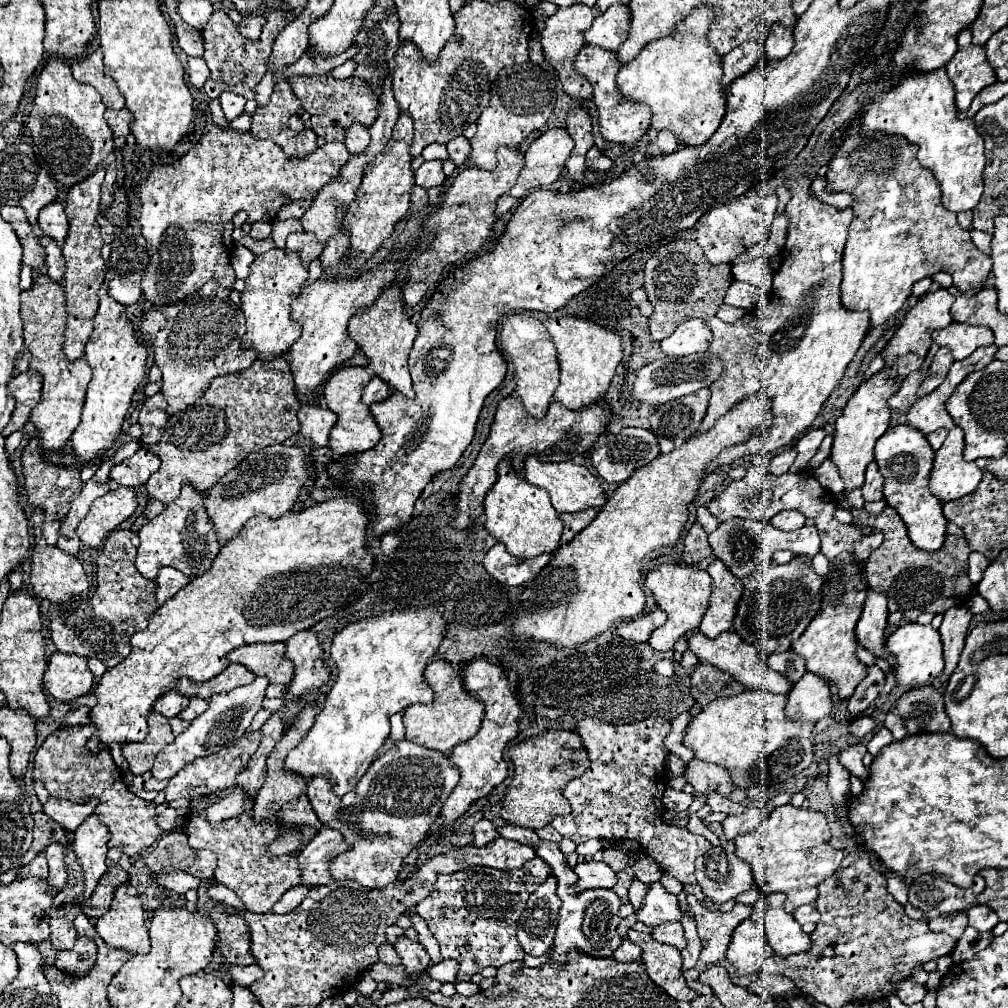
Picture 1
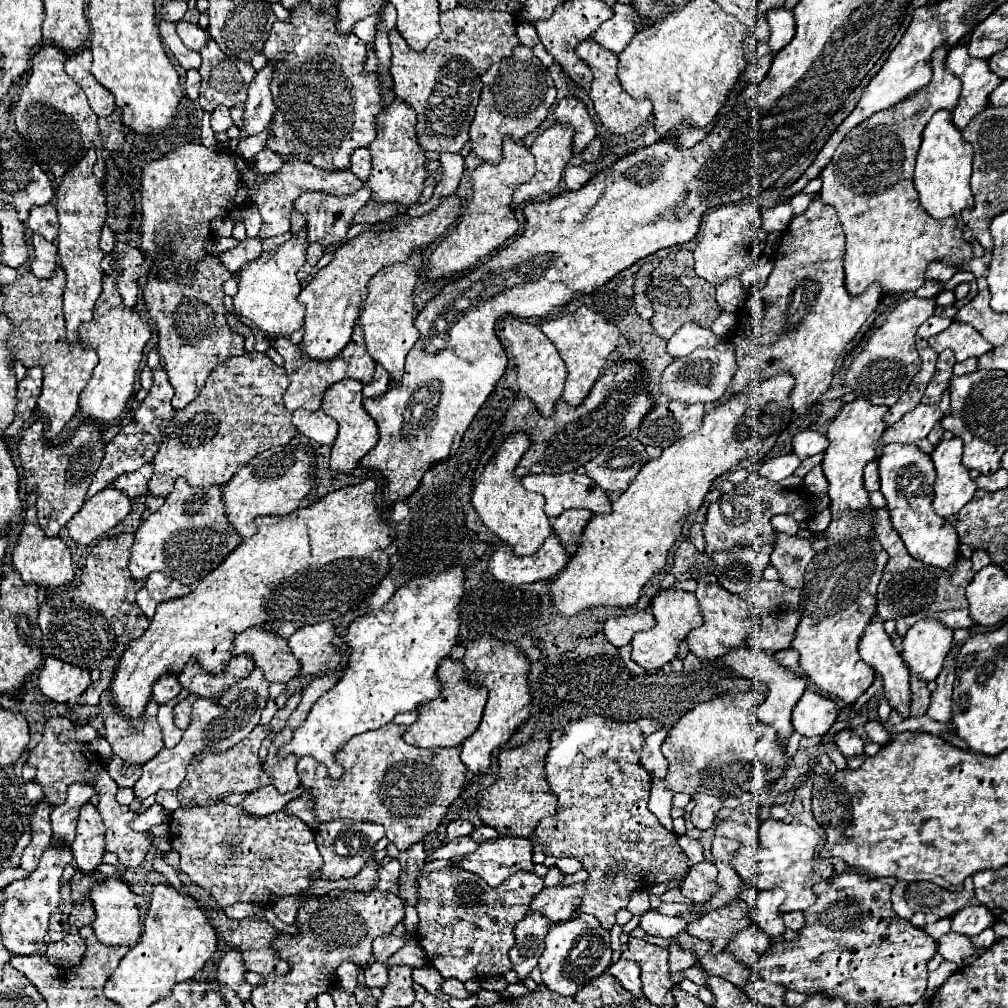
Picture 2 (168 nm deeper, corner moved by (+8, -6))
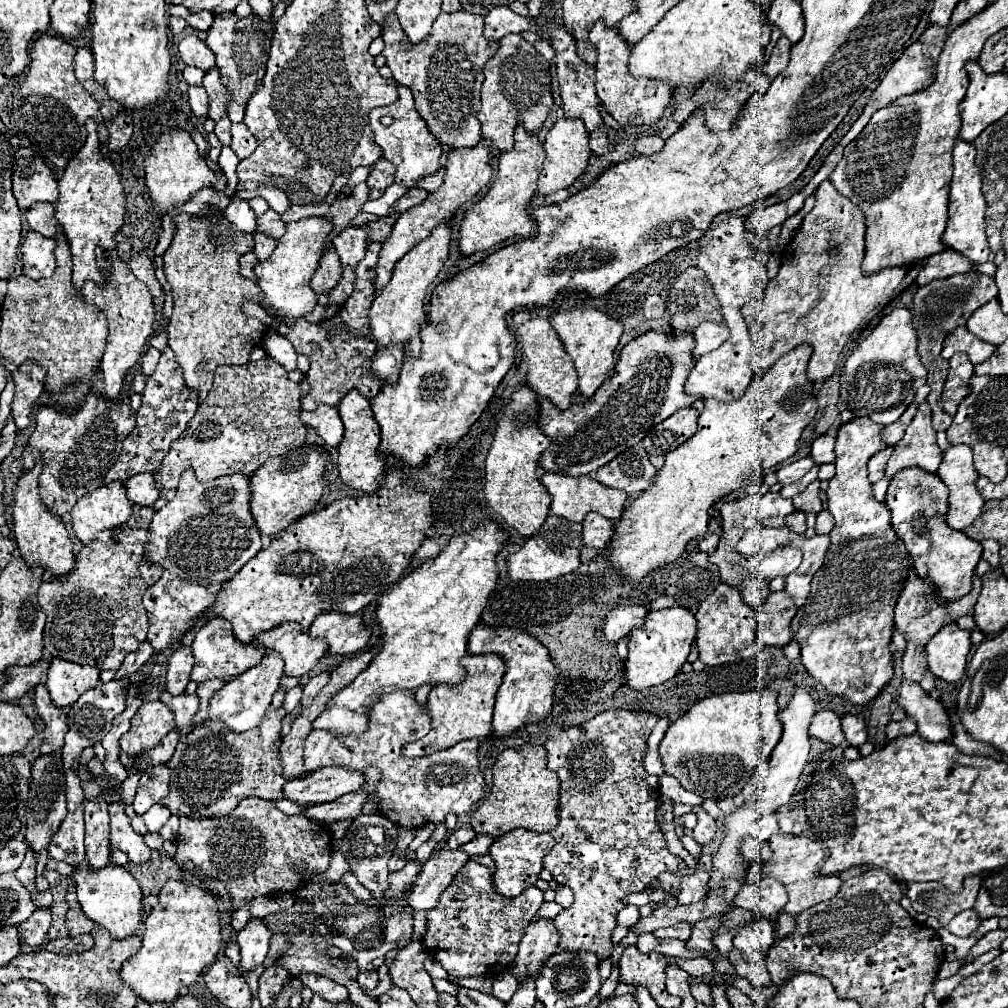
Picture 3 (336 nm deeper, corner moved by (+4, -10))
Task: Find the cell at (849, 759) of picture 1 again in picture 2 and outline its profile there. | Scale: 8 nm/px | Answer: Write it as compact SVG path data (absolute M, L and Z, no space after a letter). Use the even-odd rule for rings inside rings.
M844 728L844 730L840 730L836 734L836 744L838 744L838 748L840 748L840 752L844 756L862 754L862 746L864 746L864 742L860 740L860 736L854 734L854 732L850 732L848 728Z

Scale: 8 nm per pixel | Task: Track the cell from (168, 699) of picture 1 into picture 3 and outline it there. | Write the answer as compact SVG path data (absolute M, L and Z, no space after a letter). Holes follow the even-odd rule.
M180 646L180 650L174 650L168 660L168 672L166 672L166 692L172 696L178 696L186 690L190 682L190 670L192 670L194 658L190 646Z

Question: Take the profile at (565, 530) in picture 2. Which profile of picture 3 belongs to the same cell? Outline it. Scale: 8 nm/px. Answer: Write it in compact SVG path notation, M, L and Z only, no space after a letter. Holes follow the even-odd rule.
M588 512L586 518L582 520L582 550L580 550L580 560L588 562L594 556L598 556L608 538L612 538L614 524L612 520L600 516L598 512Z

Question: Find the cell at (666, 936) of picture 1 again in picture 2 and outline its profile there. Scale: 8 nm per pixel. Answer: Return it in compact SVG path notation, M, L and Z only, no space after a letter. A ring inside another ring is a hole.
M670 946L670 970L672 972L684 972L696 964L696 954L688 950L680 950L680 946Z

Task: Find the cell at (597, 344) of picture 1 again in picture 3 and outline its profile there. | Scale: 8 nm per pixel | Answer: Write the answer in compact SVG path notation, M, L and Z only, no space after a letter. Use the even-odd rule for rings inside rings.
M582 306L582 308L572 308L566 312L558 312L550 320L552 328L556 330L558 338L562 340L566 352L574 360L576 374L578 374L578 392L584 398L592 398L592 394L600 388L600 384L606 380L608 372L614 368L614 350L618 346L618 340L622 336L622 324L612 320L608 314Z

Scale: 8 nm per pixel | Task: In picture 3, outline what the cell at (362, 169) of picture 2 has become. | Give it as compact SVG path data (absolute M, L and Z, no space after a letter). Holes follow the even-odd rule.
M380 158L380 160L372 166L372 170L370 170L370 174L368 174L366 184L368 184L368 188L384 190L384 188L388 188L388 186L392 184L392 174L394 174L392 164L390 164L388 160Z

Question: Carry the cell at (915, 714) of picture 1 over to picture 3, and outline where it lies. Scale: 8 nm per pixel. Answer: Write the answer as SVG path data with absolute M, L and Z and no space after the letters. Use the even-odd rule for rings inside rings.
M910 566L908 570L908 578L904 582L904 588L900 592L900 598L896 602L894 608L894 624L896 630L906 638L906 650L904 650L904 660L902 660L902 670L904 670L904 678L908 680L916 680L924 690L934 690L936 688L936 678L928 672L928 666L924 666L924 642L936 634L936 630L948 622L956 622L960 616L972 614L976 598L980 594L980 576L974 574L972 578L972 590L958 598L958 600L950 600L950 602L942 602L936 588L932 586L930 578L920 578L916 574L916 570Z

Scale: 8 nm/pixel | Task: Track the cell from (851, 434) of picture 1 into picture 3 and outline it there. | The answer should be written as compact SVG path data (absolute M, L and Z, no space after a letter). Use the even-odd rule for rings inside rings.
M854 418L838 428L836 436L836 476L830 480L828 488L828 506L834 516L834 528L830 532L830 548L826 552L822 568L812 578L812 592L808 596L808 604L800 606L794 620L792 630L796 632L796 642L802 650L802 664L820 684L826 686L830 694L836 694L848 700L854 706L864 706L882 690L882 686L892 678L892 652L888 648L892 638L892 610L896 598L900 594L900 586L906 578L910 560L904 548L904 542L896 536L890 526L888 506L878 502L872 494L872 484L866 476L868 460L886 448L880 432L884 426L868 420Z

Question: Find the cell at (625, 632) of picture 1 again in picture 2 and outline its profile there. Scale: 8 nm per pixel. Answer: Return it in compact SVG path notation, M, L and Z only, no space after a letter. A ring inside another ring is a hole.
M650 610L622 614L622 616L616 616L616 618L608 618L604 622L606 638L614 646L626 646L626 644L630 644L632 636L636 632L650 630L652 626L654 626L654 616L650 614Z

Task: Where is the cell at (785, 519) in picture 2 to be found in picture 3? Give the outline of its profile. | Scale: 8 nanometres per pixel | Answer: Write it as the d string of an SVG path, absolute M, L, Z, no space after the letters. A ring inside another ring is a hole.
M794 512L790 516L786 516L786 526L796 532L796 534L804 534L806 532L806 522L804 522L804 512Z

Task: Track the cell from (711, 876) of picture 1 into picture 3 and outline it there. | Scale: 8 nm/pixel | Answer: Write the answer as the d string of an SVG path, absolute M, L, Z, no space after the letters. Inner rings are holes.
M696 870L682 878L682 892L678 894L680 904L694 904L708 896L708 882L710 874L704 870Z

